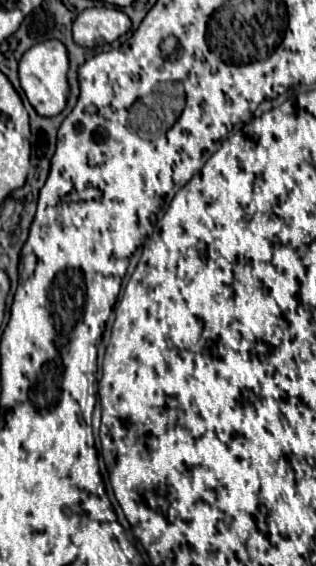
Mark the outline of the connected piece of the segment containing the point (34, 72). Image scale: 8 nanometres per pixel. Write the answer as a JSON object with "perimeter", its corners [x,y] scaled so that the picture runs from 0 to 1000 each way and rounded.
{"perimeter":[[[146,71],[101,81],[63,102],[57,131],[82,173],[127,205],[177,205],[203,194],[222,166],[222,148],[215,148],[215,88],[190,71]]]}

